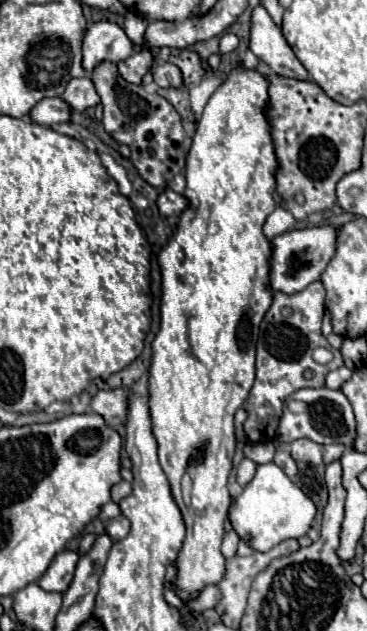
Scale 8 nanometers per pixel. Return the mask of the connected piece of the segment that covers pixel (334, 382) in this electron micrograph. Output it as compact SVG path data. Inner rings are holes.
M341 366L341 368L331 370L331 372L327 374L325 386L327 386L327 388L331 388L331 390L339 390L339 388L341 388L341 384L343 384L345 380L349 380L349 378L351 378L351 370L349 370L347 366Z

